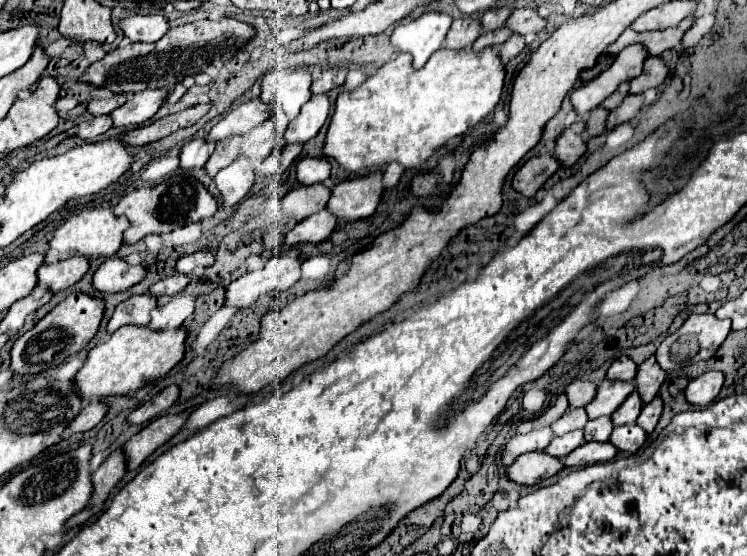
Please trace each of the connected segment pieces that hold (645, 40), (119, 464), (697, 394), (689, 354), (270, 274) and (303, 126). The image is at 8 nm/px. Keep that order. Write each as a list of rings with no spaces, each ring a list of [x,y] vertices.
[[[687,18],[675,28],[653,30],[653,32],[635,32],[635,30],[627,28],[605,52],[607,54],[619,54],[625,46],[643,44],[649,50],[651,56],[661,56],[665,50],[671,50],[671,48],[675,48],[681,42],[681,38],[687,32],[687,28],[691,26],[691,22],[693,22],[693,18]]]
[[[121,450],[111,452],[111,456],[93,472],[93,496],[91,496],[91,504],[87,504],[87,508],[81,514],[75,514],[71,520],[67,520],[65,528],[75,528],[81,526],[83,522],[87,522],[91,516],[99,514],[105,506],[105,500],[109,496],[109,492],[117,486],[117,482],[125,476],[127,466],[125,466],[125,456]]]
[[[711,370],[711,372],[697,376],[685,388],[685,400],[693,406],[709,406],[717,398],[717,394],[723,386],[723,378],[725,376],[717,370]]]
[[[713,314],[689,316],[675,334],[669,334],[667,338],[663,338],[663,342],[659,344],[659,348],[655,352],[655,358],[665,372],[677,370],[677,364],[687,366],[693,362],[709,360],[717,352],[717,348],[723,344],[723,340],[727,338],[729,332],[731,332],[731,320],[717,320]]]
[[[295,248],[283,250],[263,268],[243,274],[227,286],[227,304],[235,308],[251,306],[269,290],[287,290],[301,278],[301,252]]]
[[[325,94],[313,96],[303,108],[301,114],[287,126],[285,140],[287,142],[307,142],[311,140],[329,116],[329,98]]]

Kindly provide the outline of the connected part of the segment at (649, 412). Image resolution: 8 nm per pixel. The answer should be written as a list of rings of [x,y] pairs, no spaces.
[[[657,396],[655,400],[651,400],[649,404],[645,404],[645,406],[643,406],[641,416],[639,416],[637,424],[639,424],[647,434],[651,434],[651,432],[653,432],[653,428],[657,426],[657,422],[659,422],[661,412],[663,412],[663,402],[661,402],[661,398]]]

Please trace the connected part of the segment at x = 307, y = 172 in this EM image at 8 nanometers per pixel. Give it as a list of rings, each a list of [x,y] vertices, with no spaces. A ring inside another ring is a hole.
[[[311,156],[299,158],[295,168],[297,168],[297,178],[303,186],[323,182],[325,178],[329,178],[331,172],[331,164],[327,162],[327,158],[311,158]]]

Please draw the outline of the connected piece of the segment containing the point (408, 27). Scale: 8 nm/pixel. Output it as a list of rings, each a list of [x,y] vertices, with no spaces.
[[[425,12],[409,24],[399,24],[391,36],[391,44],[413,56],[413,68],[423,68],[425,62],[443,46],[453,18],[443,12]]]

